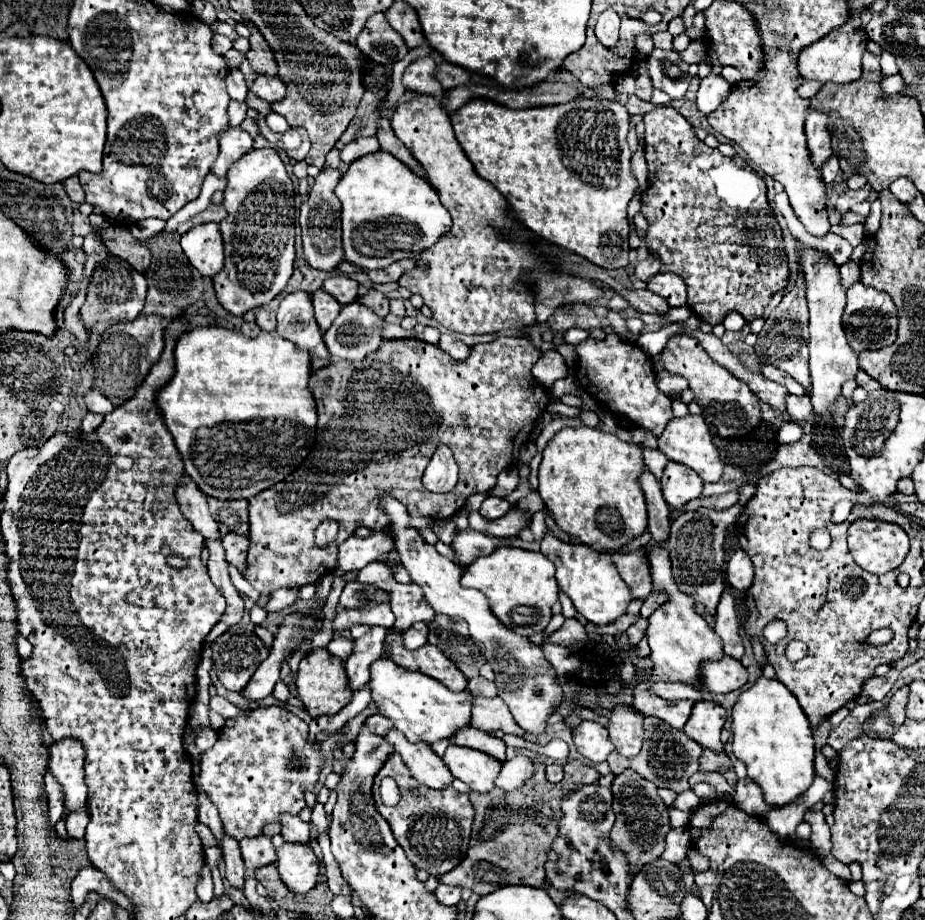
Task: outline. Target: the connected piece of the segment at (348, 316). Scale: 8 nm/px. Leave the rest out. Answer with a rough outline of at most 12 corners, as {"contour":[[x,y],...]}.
{"contour":[[359,301],[325,331],[333,359],[363,361],[383,339],[381,317]]}

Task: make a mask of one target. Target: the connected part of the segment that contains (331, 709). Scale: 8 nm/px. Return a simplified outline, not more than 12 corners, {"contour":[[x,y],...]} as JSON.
{"contour":[[311,649],[297,671],[297,693],[311,717],[351,701],[345,667]]}

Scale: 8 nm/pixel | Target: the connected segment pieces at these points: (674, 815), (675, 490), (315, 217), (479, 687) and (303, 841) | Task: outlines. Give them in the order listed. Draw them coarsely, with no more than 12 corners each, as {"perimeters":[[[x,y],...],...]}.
{"perimeters":[[[669,807],[671,827],[687,827],[689,813]],[[669,461],[661,491],[671,507],[699,497],[703,481],[691,467]],[[321,171],[301,205],[303,255],[333,273],[345,259],[341,173]],[[485,677],[469,679],[469,691],[475,695],[497,697],[497,687]],[[295,815],[281,819],[285,843],[309,845],[309,823]]]}

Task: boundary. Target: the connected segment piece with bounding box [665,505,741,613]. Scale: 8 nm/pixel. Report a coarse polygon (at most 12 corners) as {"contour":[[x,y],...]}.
{"contour":[[701,507],[671,523],[677,585],[715,613],[725,531],[741,513]]}

